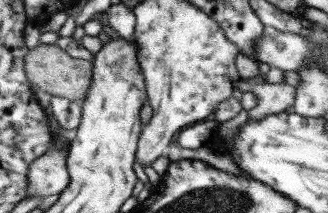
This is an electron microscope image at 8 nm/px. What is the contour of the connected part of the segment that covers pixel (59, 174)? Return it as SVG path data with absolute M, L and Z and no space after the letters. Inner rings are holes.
M55 145L55 147L50 147L44 155L34 159L28 167L28 193L26 197L30 196L44 196L61 194L62 191L67 187L70 176L68 170L66 169L66 159L68 157L68 145Z

